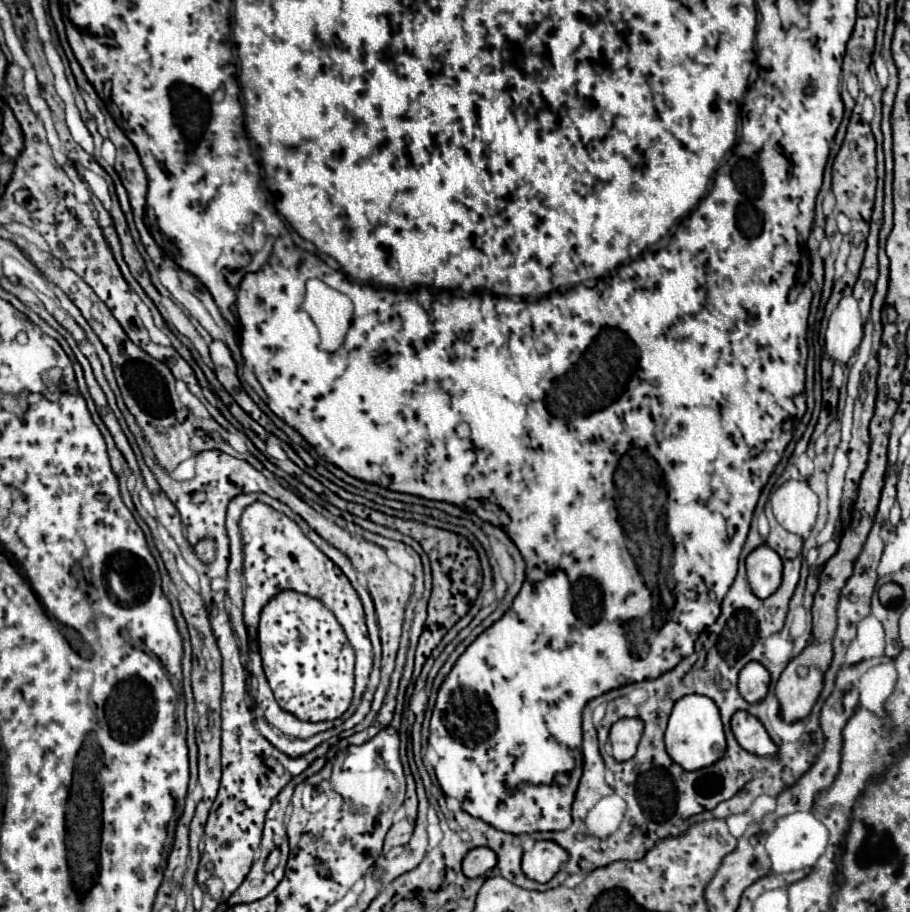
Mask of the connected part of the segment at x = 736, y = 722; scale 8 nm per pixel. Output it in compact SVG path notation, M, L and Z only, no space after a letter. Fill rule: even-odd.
M748 712L734 714L732 732L738 744L756 756L776 756L778 754L778 746L772 742L764 726L758 722L758 718L750 716Z

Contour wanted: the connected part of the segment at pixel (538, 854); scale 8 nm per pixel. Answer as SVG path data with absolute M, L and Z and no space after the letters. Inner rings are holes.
M542 840L536 842L532 850L522 856L522 870L534 882L548 882L560 870L560 866L568 860L568 852L556 842Z

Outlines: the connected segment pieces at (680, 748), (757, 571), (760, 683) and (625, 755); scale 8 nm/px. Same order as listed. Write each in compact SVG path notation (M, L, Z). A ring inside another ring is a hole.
M688 694L674 704L674 710L670 714L668 728L666 728L666 750L670 758L688 772L712 766L724 756L724 750L726 750L724 728L720 720L720 710L712 698L706 698L702 694ZM714 746L720 746L722 750L714 752Z
M758 546L746 558L748 580L758 598L772 596L782 582L782 560L768 546Z
M760 662L746 664L742 668L740 678L738 678L740 694L750 704L756 704L756 702L764 700L764 696L768 692L768 684L770 684L770 674Z
M620 718L610 730L610 744L614 758L618 762L630 760L636 754L638 742L644 732L644 722L640 718Z

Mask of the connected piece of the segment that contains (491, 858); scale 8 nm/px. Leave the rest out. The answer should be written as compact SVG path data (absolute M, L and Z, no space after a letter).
M474 848L466 854L462 862L462 870L466 878L478 878L484 876L488 870L496 866L496 854L490 848Z

